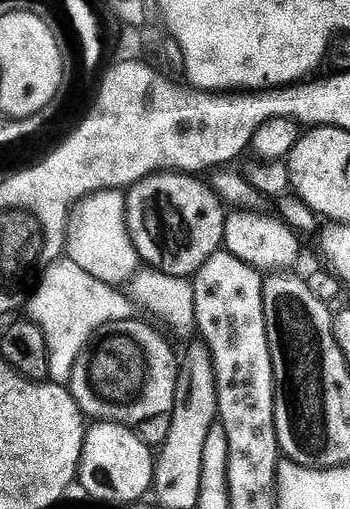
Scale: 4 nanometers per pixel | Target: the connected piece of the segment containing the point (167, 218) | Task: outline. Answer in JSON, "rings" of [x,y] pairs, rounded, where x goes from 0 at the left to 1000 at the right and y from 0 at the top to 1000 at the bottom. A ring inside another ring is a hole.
{"rings":[[[460,336],[414,348],[409,356],[363,373],[366,452],[383,485],[414,521],[469,534],[474,542],[557,546],[600,501],[631,495],[640,477],[640,430],[646,403],[614,373],[569,346],[531,340]]]}

